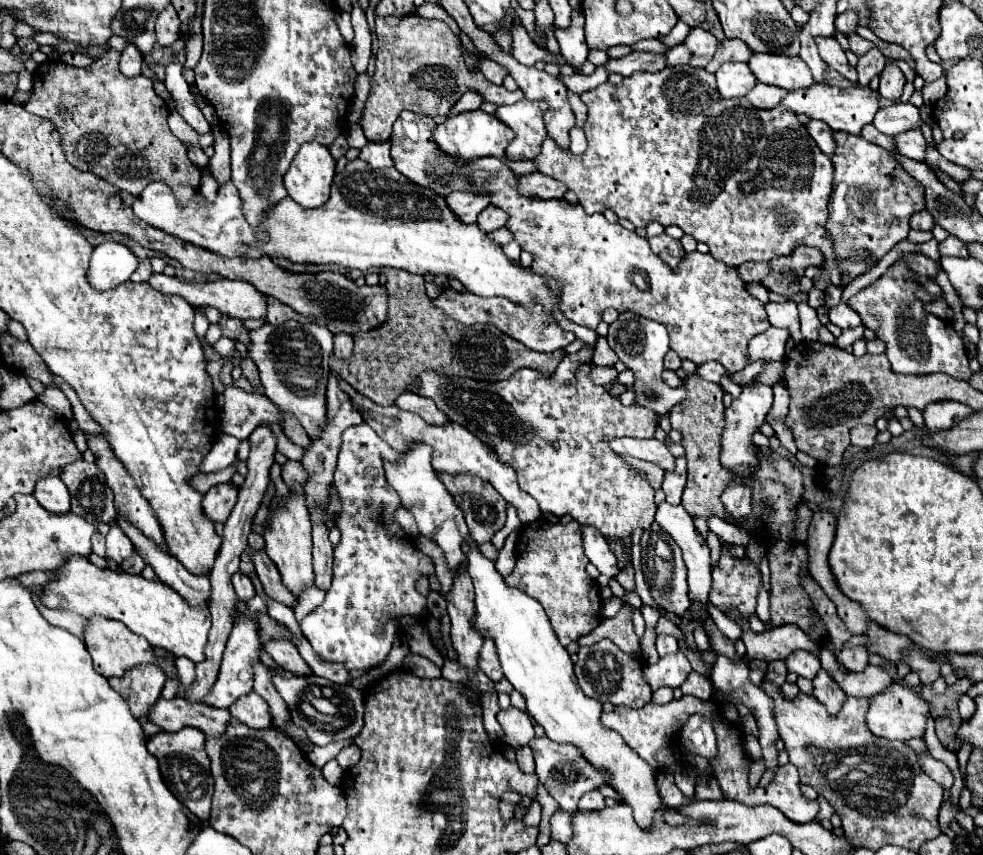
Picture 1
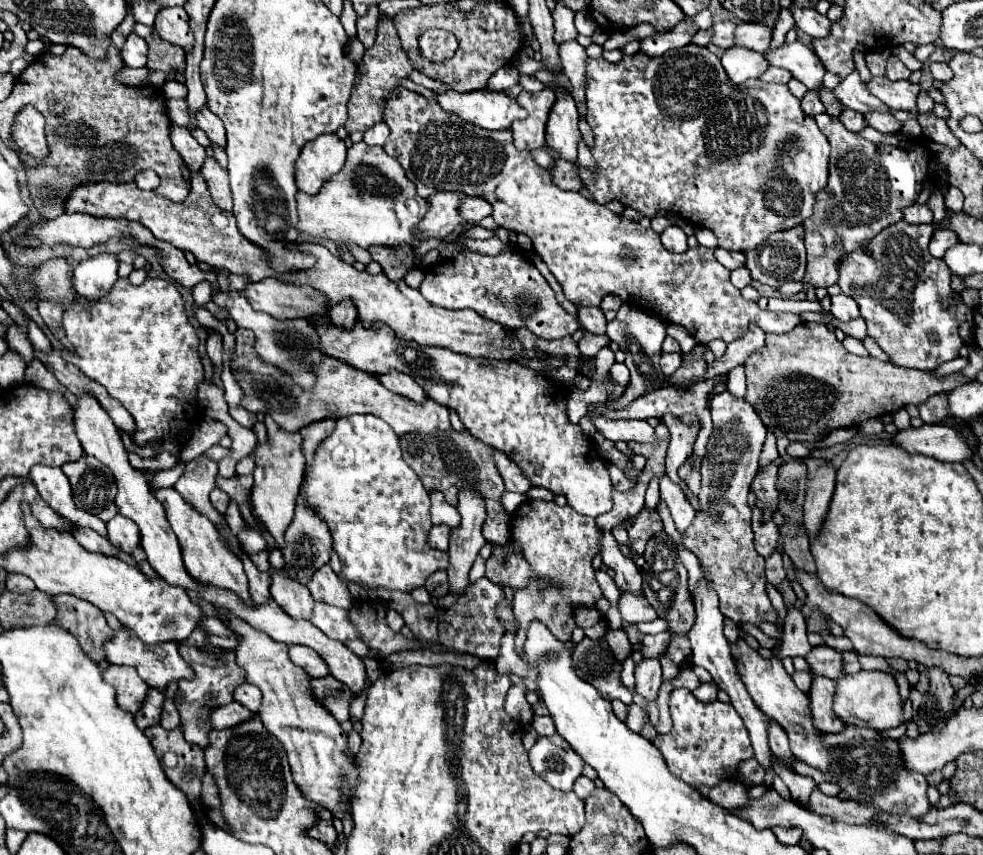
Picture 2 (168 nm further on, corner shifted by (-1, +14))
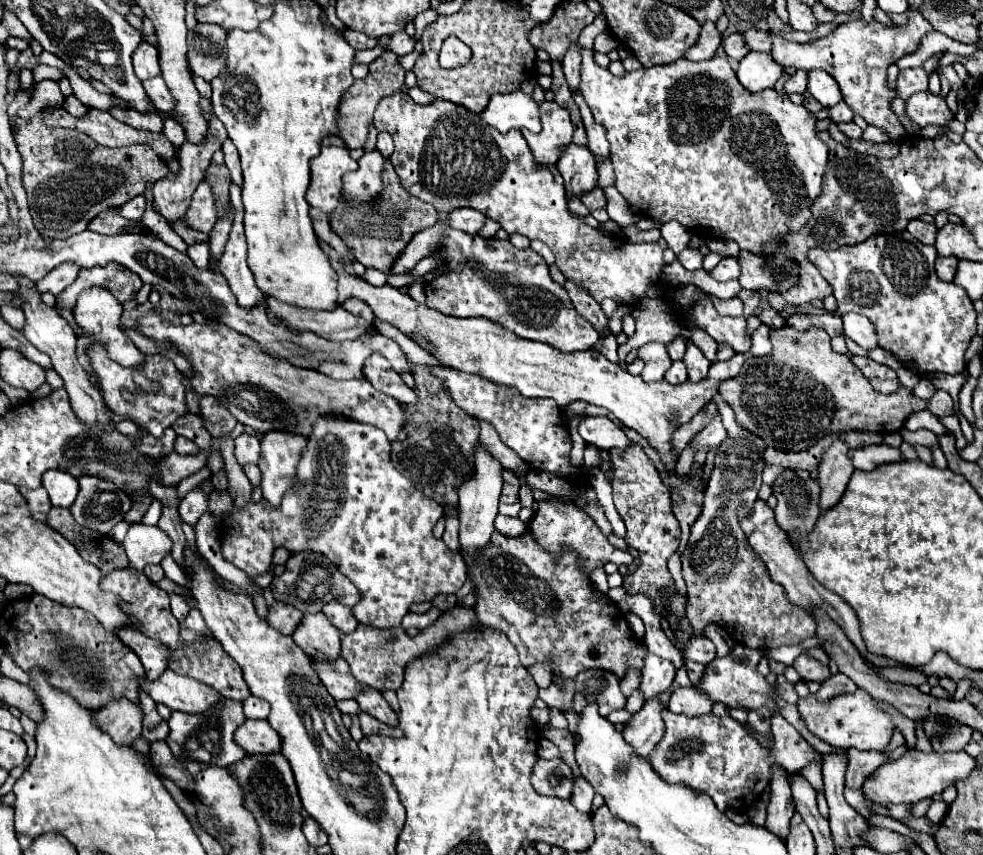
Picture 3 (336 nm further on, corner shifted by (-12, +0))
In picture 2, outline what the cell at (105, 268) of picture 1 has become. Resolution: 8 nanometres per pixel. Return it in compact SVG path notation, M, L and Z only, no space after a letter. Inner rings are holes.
M102 253L82 261L74 269L72 285L78 297L88 301L98 301L100 297L110 293L116 281L118 281L118 259L116 255Z

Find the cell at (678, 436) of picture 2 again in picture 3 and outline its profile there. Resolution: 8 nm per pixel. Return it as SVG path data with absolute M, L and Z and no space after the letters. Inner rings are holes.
M717 415L703 431L699 431L691 441L689 441L689 445L695 449L695 453L697 451L701 451L701 449L715 449L723 439L727 437L727 431L725 431L725 427L721 425L721 417Z

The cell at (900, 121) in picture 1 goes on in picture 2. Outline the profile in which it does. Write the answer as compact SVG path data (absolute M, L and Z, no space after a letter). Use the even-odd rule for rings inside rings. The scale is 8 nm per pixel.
M858 71L850 73L846 79L842 79L836 87L834 87L834 97L836 101L846 107L846 109L854 109L858 113L868 113L868 111L888 111L886 105L882 105L882 101L878 101L870 91L866 91L862 87L862 80Z

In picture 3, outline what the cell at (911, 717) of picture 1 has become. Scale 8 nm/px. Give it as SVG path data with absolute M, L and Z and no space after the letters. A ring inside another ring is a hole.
M857 689L851 695L837 695L827 705L821 705L815 699L815 695L809 695L807 699L799 699L797 707L809 731L815 737L823 739L825 743L829 743L831 747L845 747L845 749L855 747L863 751L869 751L869 749L883 751L889 745L891 735L895 731L891 715L885 713L881 707L877 707L875 699L865 689Z

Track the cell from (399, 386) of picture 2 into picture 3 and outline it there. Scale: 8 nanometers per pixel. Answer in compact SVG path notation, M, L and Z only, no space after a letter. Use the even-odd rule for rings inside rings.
M371 355L365 361L365 377L373 383L373 387L405 405L417 403L417 393L403 383L403 379L389 367L389 361L381 355Z

